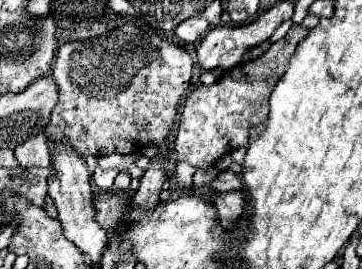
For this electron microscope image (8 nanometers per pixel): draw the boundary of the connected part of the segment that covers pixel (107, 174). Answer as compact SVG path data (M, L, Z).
M96 168L92 175L94 183L103 190L109 190L113 185L114 180L118 174L118 169L106 169Z

